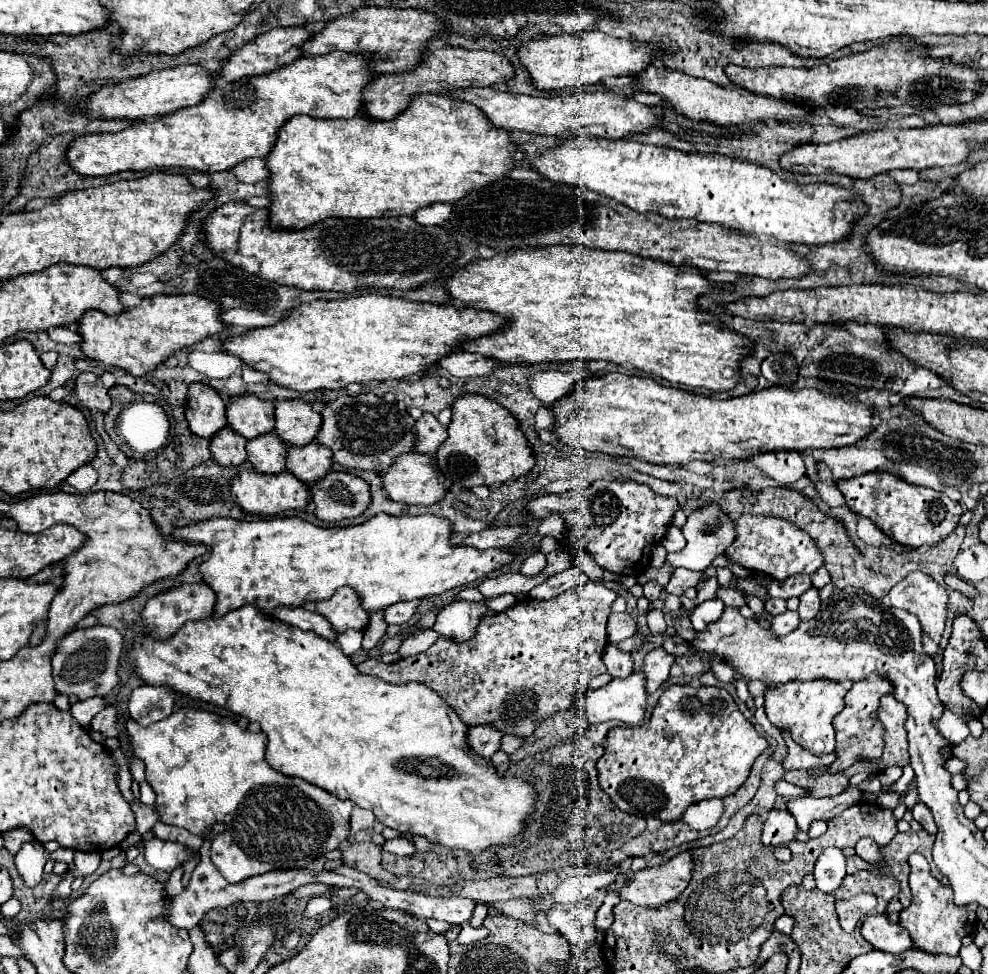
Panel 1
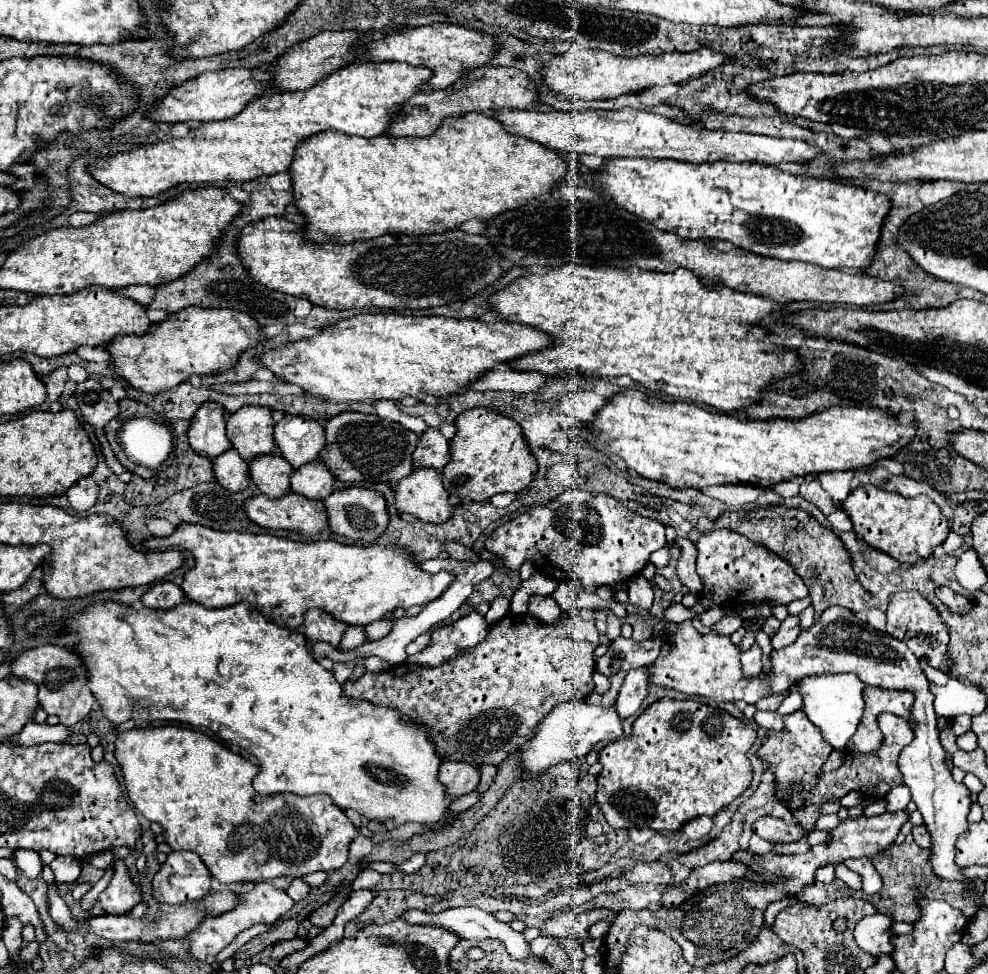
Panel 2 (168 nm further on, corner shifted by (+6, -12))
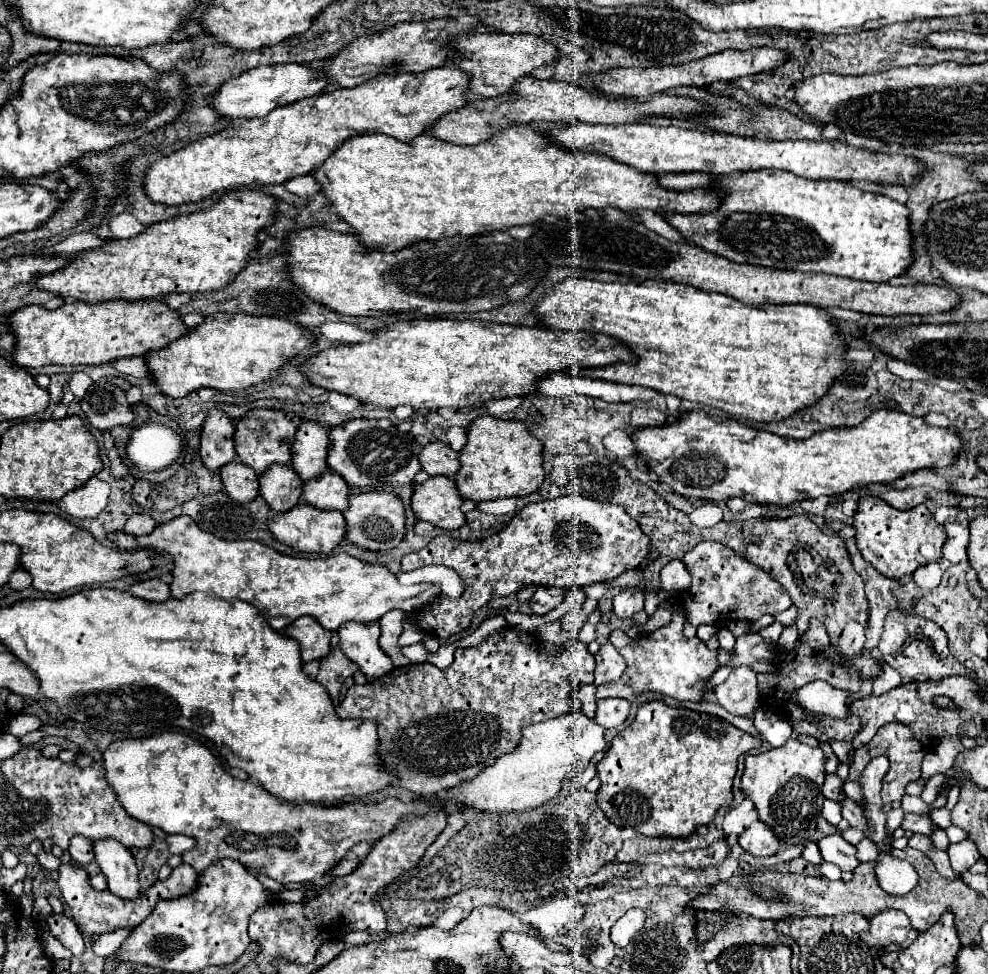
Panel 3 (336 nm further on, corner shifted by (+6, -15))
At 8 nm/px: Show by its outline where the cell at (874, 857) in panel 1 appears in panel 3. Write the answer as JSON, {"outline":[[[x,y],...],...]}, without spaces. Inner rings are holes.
{"outline":[[[835,833],[835,835],[829,835],[829,837],[823,837],[819,839],[819,849],[821,849],[821,855],[827,863],[833,863],[837,865],[841,871],[853,871],[859,861],[855,857],[855,847],[851,843],[847,843],[841,833]]]}

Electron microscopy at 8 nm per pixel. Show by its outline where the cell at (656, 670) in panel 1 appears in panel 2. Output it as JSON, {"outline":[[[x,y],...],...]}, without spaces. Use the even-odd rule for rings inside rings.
{"outline":[[[635,668],[627,672],[627,678],[619,690],[619,698],[615,702],[615,708],[621,718],[633,716],[641,702],[645,700],[649,690],[649,668]]]}

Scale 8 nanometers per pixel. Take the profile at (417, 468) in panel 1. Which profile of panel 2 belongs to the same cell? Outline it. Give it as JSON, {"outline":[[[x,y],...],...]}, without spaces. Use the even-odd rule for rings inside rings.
{"outline":[[[415,468],[395,486],[395,504],[399,512],[413,514],[423,522],[445,522],[453,506],[443,488],[441,474],[433,468]]]}

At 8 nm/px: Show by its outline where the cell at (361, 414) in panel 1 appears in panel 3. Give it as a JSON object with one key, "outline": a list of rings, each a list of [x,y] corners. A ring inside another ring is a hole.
{"outline":[[[353,419],[329,431],[329,469],[339,473],[351,487],[371,487],[389,483],[393,487],[411,485],[415,473],[421,469],[421,445],[411,433],[399,433],[389,419]]]}

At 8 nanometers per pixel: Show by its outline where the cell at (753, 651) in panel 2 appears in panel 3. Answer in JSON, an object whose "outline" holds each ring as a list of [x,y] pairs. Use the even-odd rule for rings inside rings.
{"outline":[[[749,667],[733,669],[725,683],[713,687],[713,697],[729,713],[739,717],[753,717],[759,707],[755,673]]]}

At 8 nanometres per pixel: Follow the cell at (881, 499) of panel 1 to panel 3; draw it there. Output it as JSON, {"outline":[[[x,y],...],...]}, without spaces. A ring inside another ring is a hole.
{"outline":[[[865,495],[859,501],[859,511],[855,513],[853,521],[857,529],[857,547],[863,559],[889,579],[903,579],[913,575],[917,567],[941,559],[941,547],[947,539],[945,527],[933,519],[925,505],[917,505],[909,511],[899,511],[877,497]]]}

